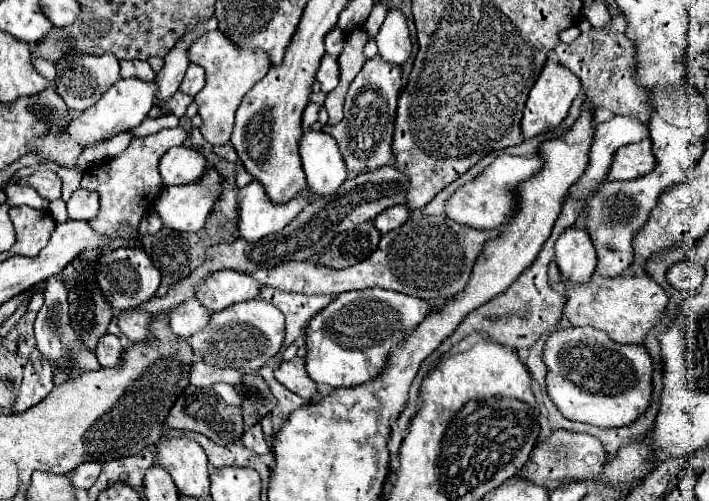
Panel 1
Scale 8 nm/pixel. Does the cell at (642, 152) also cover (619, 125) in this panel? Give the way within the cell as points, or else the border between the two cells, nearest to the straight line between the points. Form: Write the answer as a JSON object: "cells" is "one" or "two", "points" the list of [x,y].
{"cells":"two","points":[[607,179],[616,152],[621,147],[627,146],[628,144],[638,143],[640,142],[640,140],[645,140],[647,137],[649,137]]}

